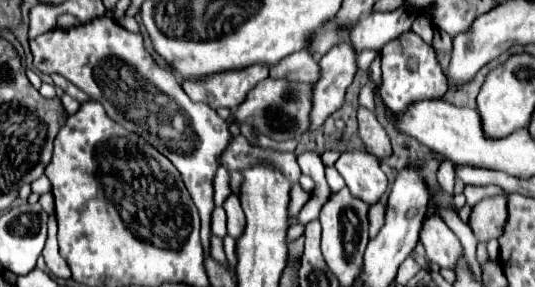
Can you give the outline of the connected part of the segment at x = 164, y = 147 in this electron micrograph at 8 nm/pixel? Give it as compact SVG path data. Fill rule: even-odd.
M101 16L97 20L91 20L87 24L79 24L73 28L55 28L51 32L45 32L33 40L31 44L31 54L33 54L33 64L39 72L43 74L61 74L67 80L71 80L77 88L81 88L85 94L91 96L91 100L103 104L107 116L121 124L123 128L139 134L141 138L149 140L163 156L169 156L171 164L181 172L181 178L199 210L201 216L201 244L209 252L209 236L211 236L211 212L213 212L213 174L219 168L217 156L225 150L225 144L229 144L229 132L227 132L227 122L221 120L213 108L205 104L193 102L181 88L181 84L175 78L173 68L161 66L155 62L155 58L147 52L145 40L141 34L133 34L119 26L115 20Z

